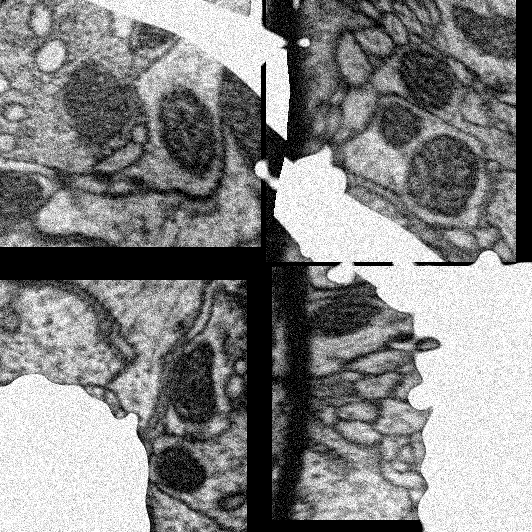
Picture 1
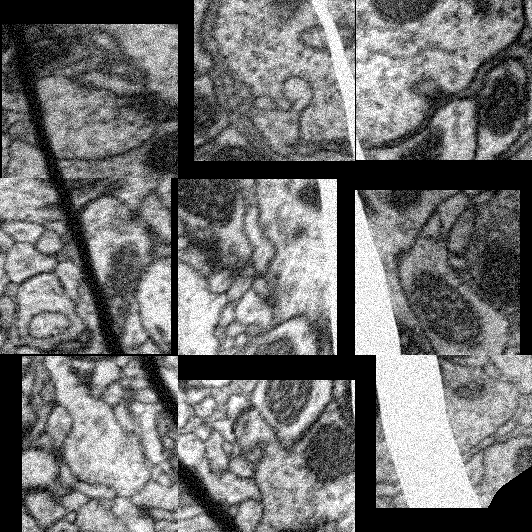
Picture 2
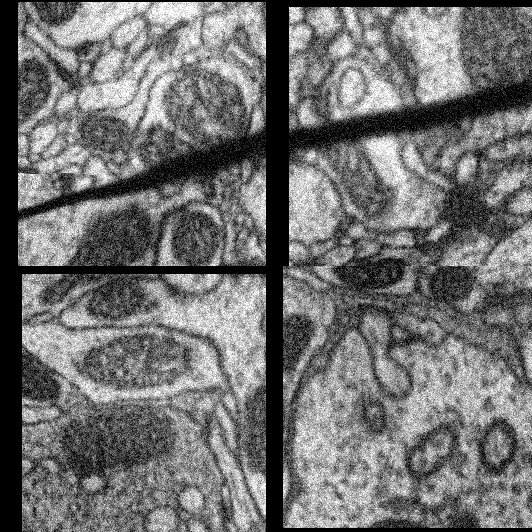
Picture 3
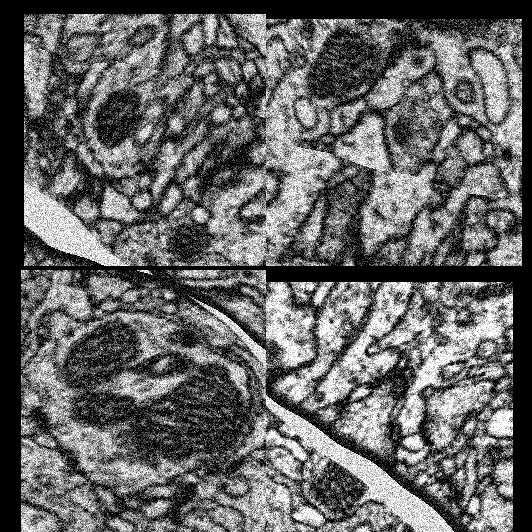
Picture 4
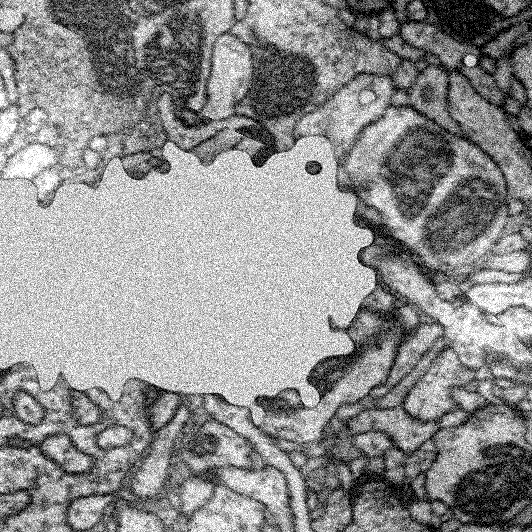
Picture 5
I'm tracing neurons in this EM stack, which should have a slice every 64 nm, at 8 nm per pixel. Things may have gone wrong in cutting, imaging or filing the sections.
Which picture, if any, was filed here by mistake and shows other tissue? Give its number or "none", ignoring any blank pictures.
4

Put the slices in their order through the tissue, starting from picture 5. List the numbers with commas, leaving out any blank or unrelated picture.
5, 3, 2, 1

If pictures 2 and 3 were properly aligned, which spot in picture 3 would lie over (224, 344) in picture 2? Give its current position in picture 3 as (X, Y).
(241, 215)

